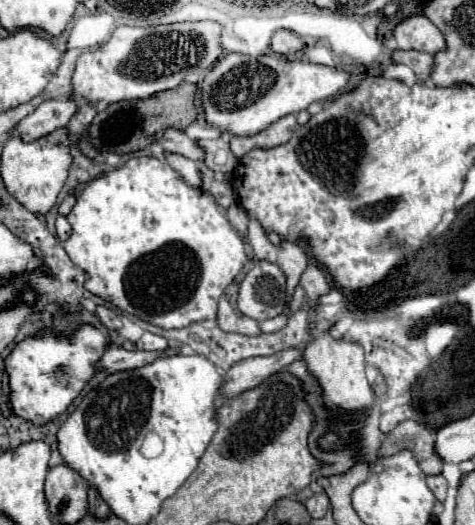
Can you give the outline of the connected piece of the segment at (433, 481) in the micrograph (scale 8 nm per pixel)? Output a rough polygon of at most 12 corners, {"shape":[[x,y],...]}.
{"shape":[[441,474],[427,476],[437,500],[445,500],[447,482]]}

